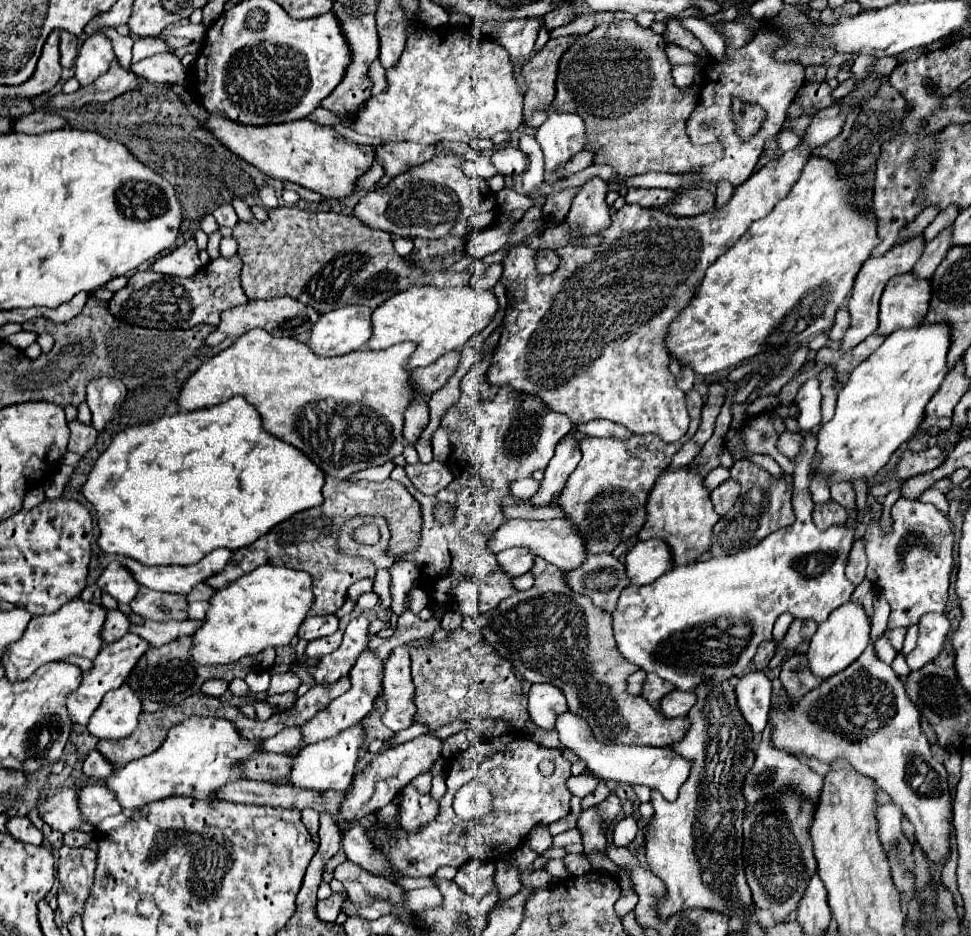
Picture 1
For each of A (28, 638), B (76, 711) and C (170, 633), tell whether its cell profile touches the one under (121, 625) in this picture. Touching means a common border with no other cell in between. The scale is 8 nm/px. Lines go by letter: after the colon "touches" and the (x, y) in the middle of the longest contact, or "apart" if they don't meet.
A: touches (103, 627)
B: touches (117, 640)
C: touches (130, 622)

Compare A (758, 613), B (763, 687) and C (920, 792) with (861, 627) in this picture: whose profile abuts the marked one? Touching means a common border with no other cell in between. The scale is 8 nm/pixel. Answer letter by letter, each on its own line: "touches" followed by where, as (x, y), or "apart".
A: touches (834, 610)
B: apart
C: touches (847, 666)

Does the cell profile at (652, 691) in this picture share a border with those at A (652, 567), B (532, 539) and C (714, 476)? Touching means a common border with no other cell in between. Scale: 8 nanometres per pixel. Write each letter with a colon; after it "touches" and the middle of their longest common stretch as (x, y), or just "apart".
A: apart
B: apart
C: apart

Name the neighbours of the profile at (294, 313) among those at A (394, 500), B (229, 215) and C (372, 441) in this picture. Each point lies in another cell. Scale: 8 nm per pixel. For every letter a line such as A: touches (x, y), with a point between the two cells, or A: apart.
A: apart
B: apart
C: touches (266, 331)

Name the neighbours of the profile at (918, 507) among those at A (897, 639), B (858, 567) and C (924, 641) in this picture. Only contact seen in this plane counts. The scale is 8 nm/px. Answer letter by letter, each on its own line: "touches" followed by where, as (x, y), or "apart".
A: touches (897, 627)
B: touches (866, 556)
C: touches (930, 611)

